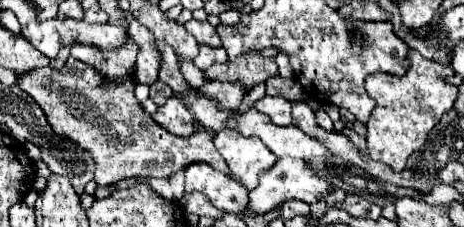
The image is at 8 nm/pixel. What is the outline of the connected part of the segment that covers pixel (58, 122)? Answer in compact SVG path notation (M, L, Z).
M68 57L62 69L42 67L26 73L16 73L18 87L26 91L46 113L56 135L78 143L90 151L96 161L94 181L98 185L112 185L128 177L170 177L186 169L186 165L204 161L212 169L230 175L226 161L214 149L214 135L204 129L194 131L190 137L176 137L162 129L134 97L134 77L110 81L92 65Z

